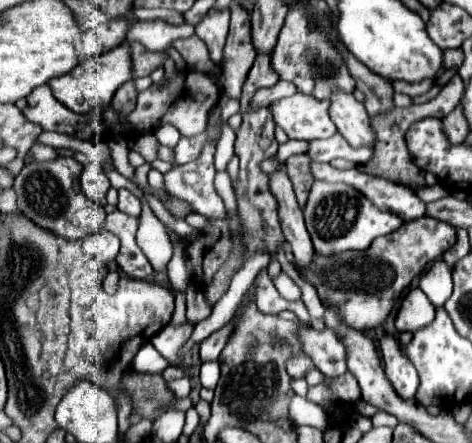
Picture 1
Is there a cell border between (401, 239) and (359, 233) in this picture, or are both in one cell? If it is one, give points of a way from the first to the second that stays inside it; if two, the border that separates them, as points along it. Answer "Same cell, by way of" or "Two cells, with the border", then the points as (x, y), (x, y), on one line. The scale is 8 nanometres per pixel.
Two cells, with the border (317, 253), (320, 256), (328, 257), (347, 251), (367, 250), (374, 240), (396, 232), (405, 223)

